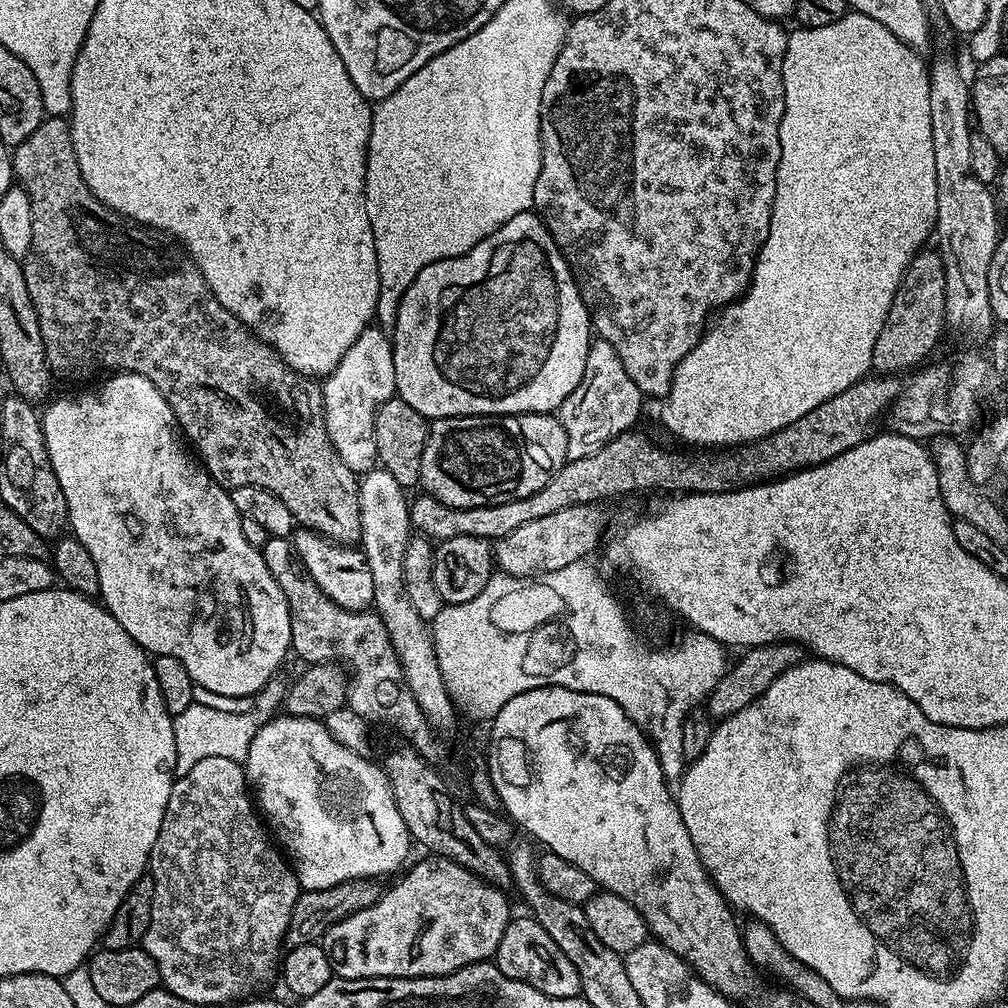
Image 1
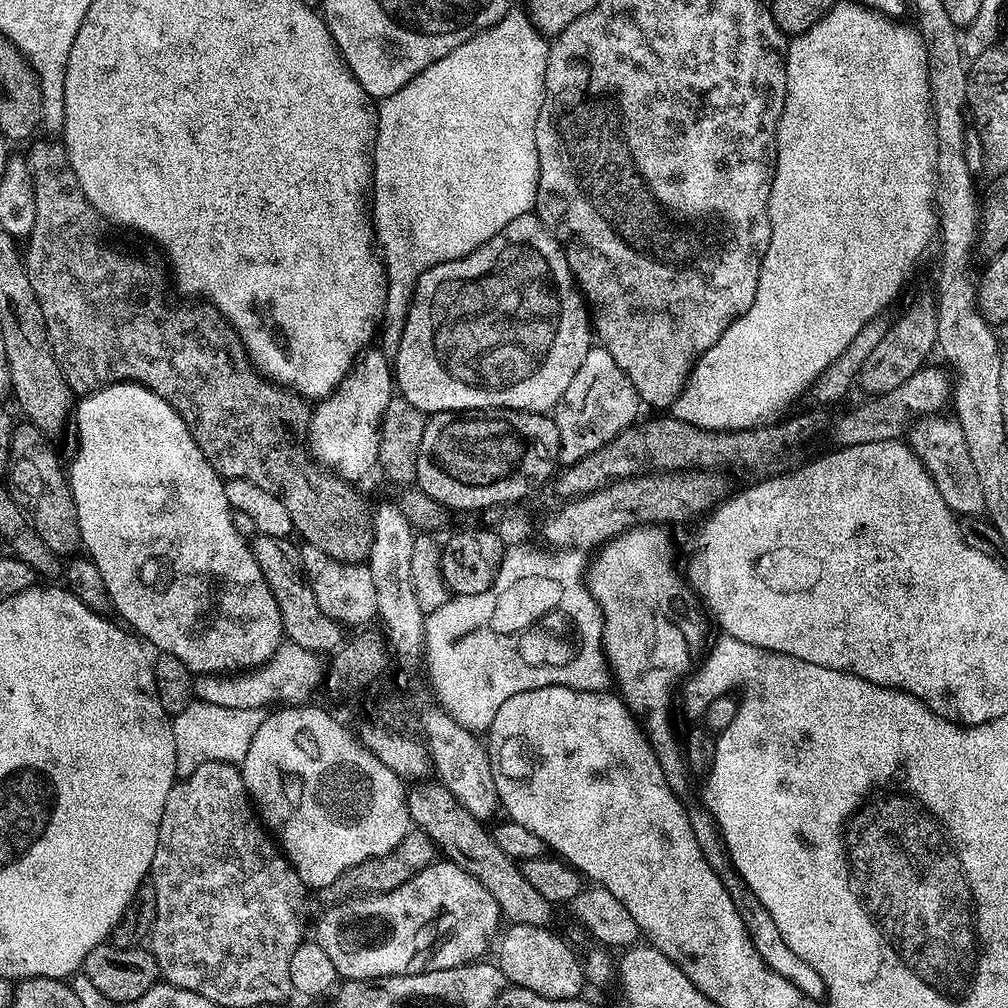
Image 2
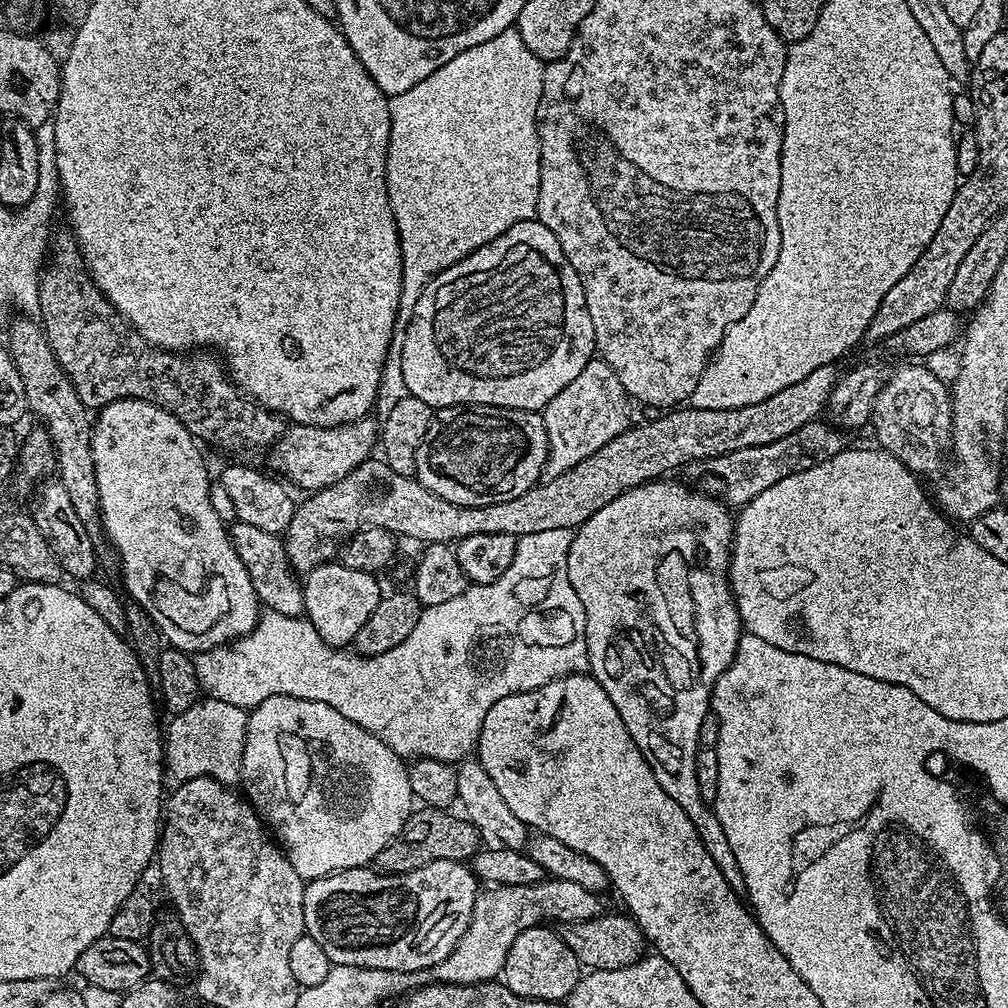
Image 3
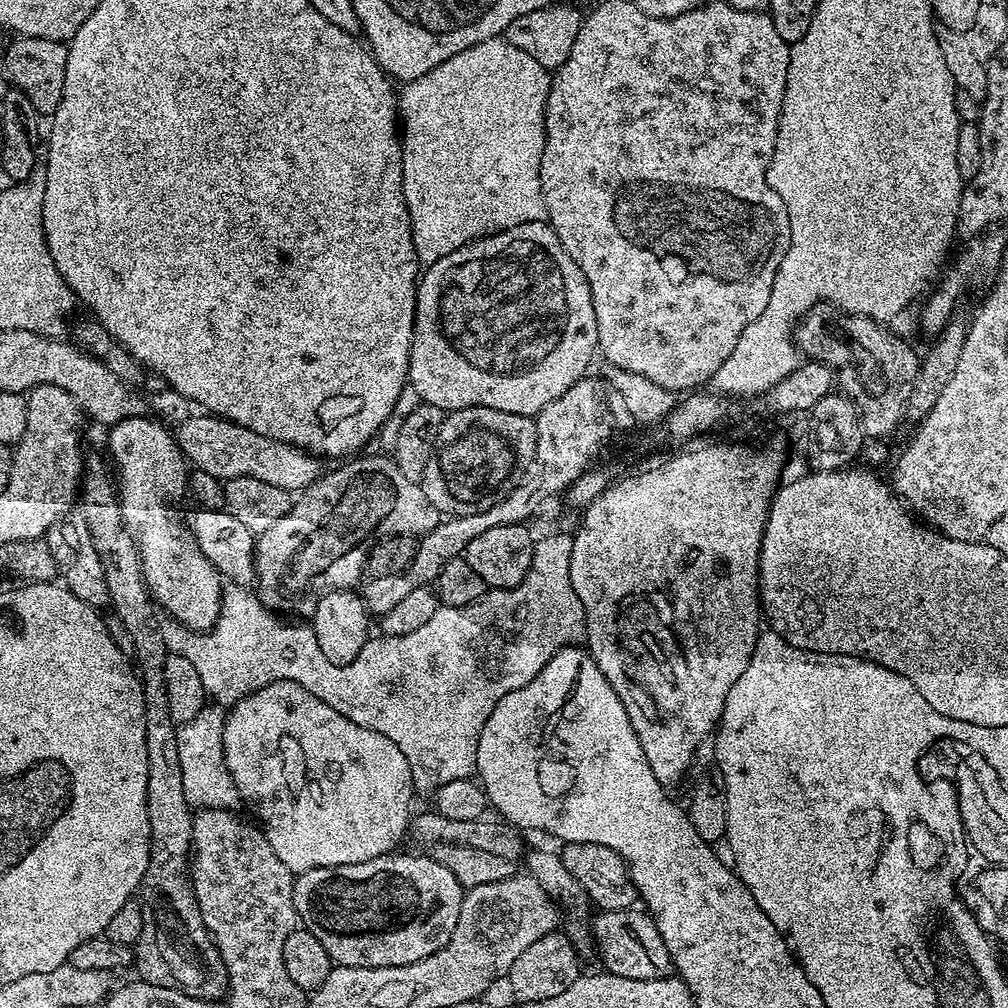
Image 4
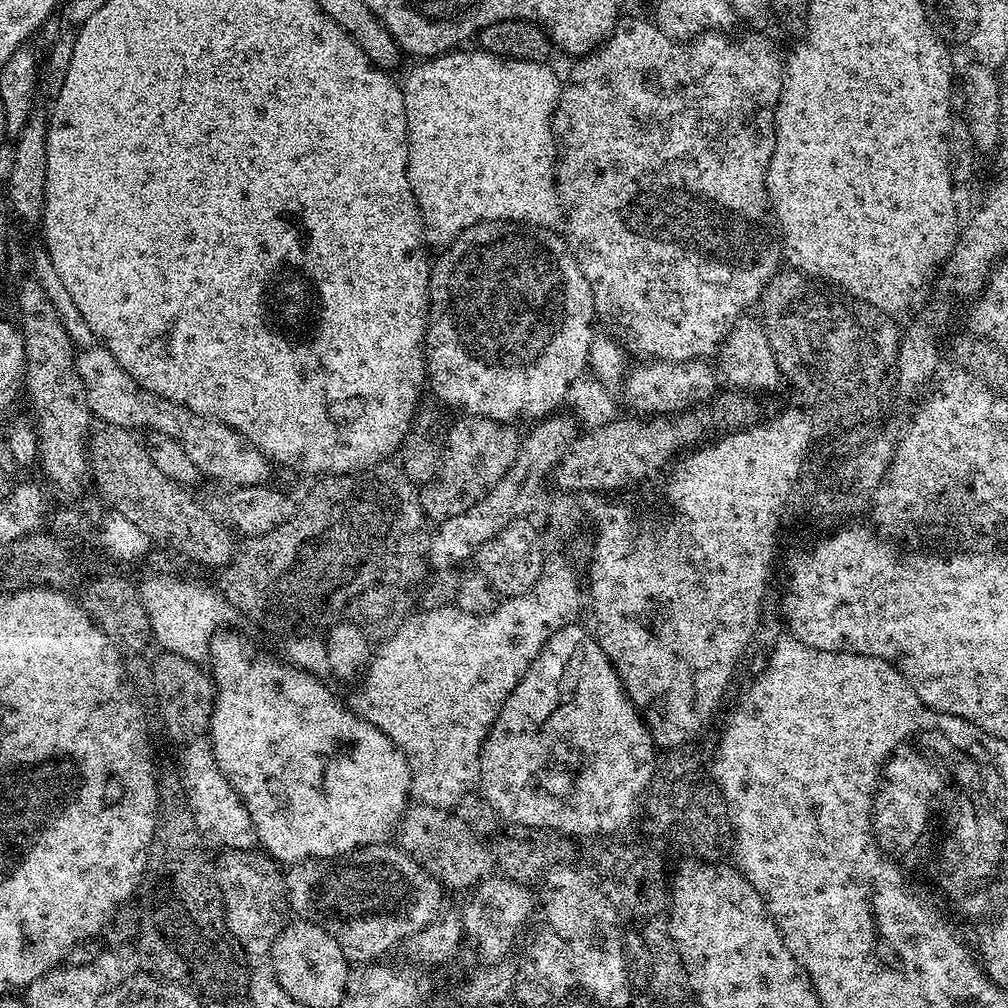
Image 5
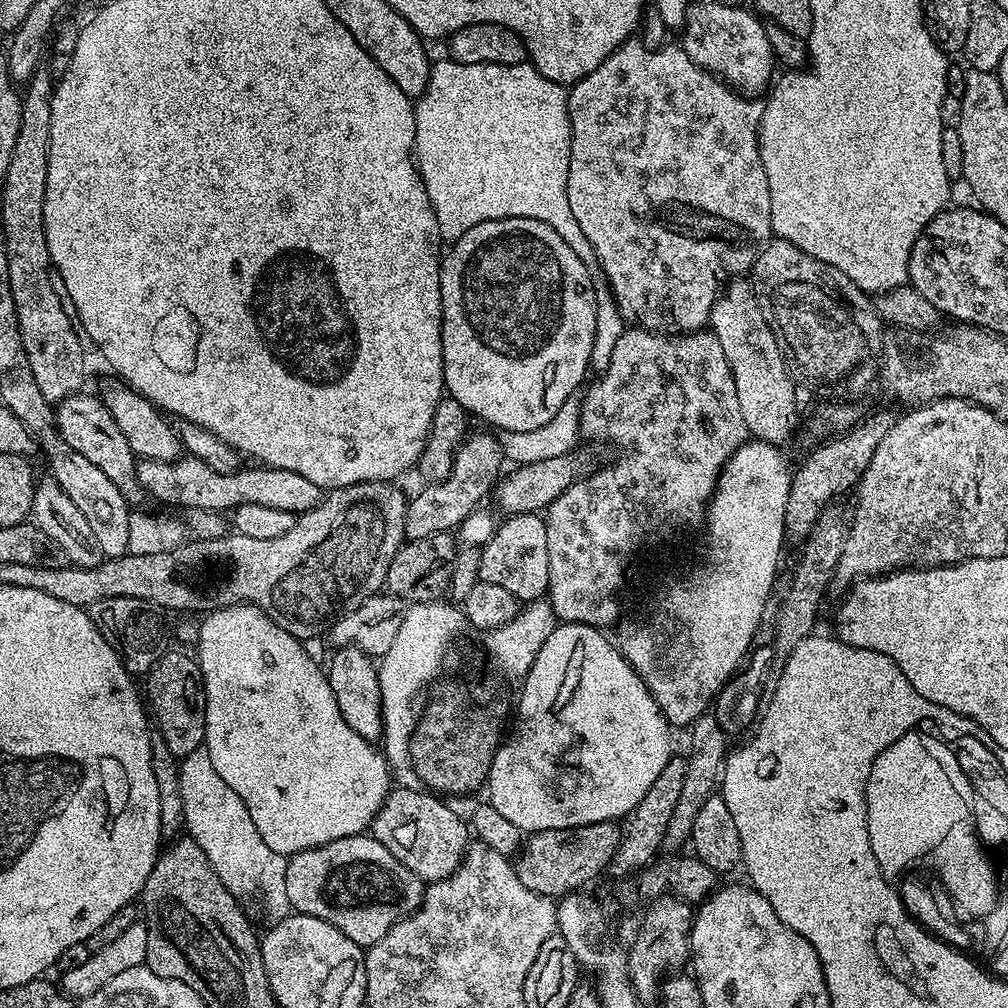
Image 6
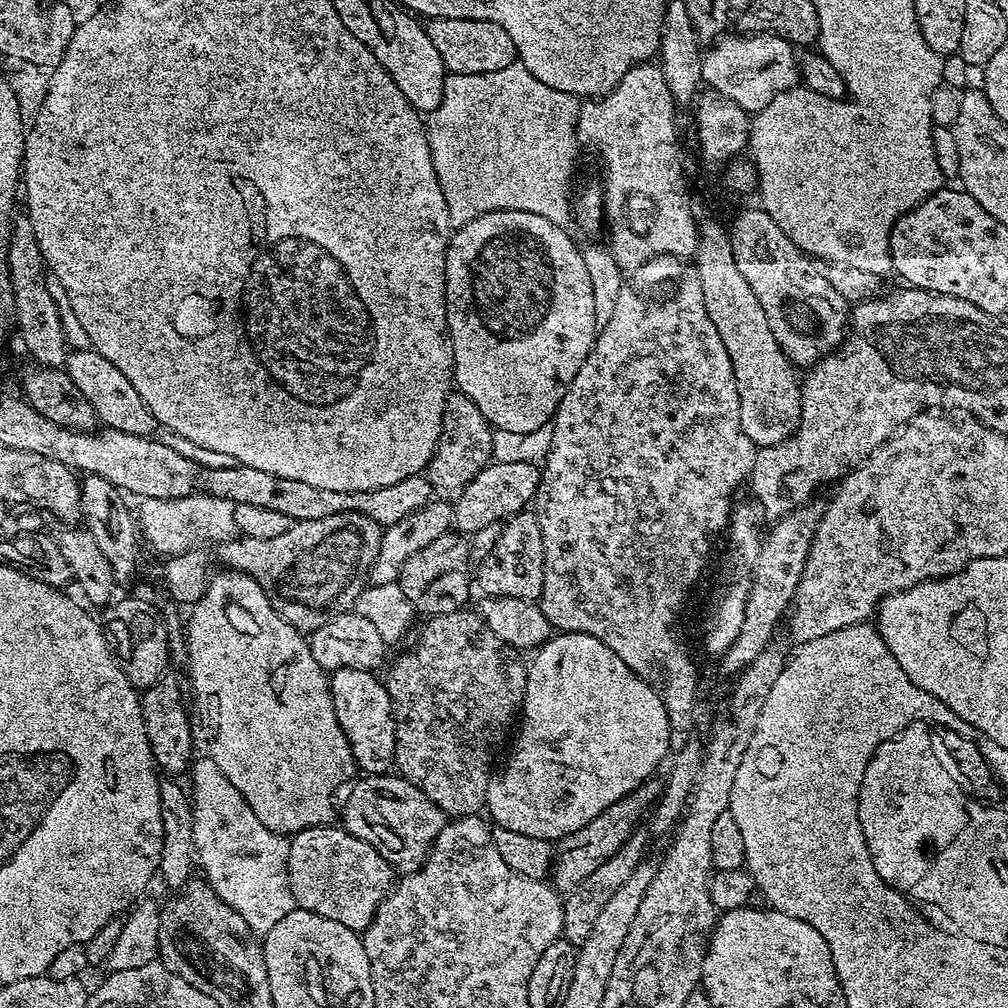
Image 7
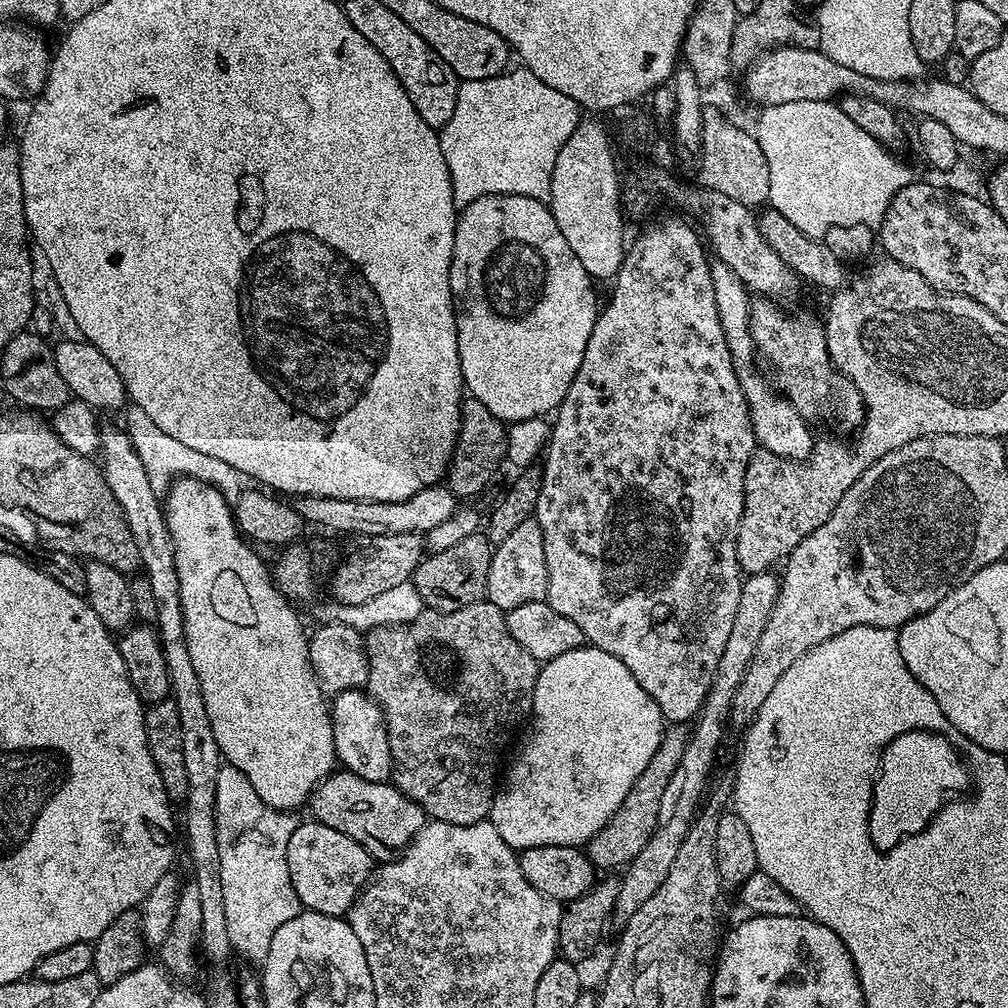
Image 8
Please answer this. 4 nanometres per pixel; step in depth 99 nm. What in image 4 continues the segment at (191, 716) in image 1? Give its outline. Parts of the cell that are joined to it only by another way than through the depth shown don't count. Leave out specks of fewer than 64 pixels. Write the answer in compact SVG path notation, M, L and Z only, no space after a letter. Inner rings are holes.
M206 706L190 722L179 725L178 734L178 759L182 765L182 786L186 790L186 798L193 809L203 810L206 808L235 809L241 803L238 794L238 786L234 786L234 778L226 766L224 757L224 717L225 709L220 706Z

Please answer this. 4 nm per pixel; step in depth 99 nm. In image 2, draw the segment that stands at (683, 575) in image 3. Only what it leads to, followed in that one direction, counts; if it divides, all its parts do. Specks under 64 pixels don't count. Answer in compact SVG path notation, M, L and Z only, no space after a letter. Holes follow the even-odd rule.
M637 526L600 544L595 553L597 556L593 560L591 557L587 565L586 583L588 593L594 598L600 609L600 619L604 622L604 659L608 662L611 679L620 687L618 695L644 729L644 737L650 742L668 785L673 792L684 794L690 773L681 737L676 737L676 728L672 725L672 695L675 692L677 695L678 685L694 668L692 648L688 645L688 636L684 632L697 632L704 636L708 632L708 624L710 628L710 620L702 611L701 601L693 585L689 581L687 584L680 577L676 560L672 557L672 540L663 531L665 529L660 526ZM692 806L688 808L688 817L690 818L690 830L694 830L694 838L698 841L698 850L702 850L706 862L710 862L710 866L714 870L714 874L718 874L722 886L728 888L730 902L734 902L734 910L738 910L738 918L742 918L742 926L746 926L746 934L750 934L750 942L754 942L758 954L762 954L762 960L776 974L782 974L782 978L786 978L794 986L798 986L798 990L802 990L802 994L820 1000L824 992L824 983L818 970L814 970L814 966L810 966L802 958L798 958L798 954L794 954L794 950L790 950L790 946L786 946L786 938L782 938L778 925L774 923L774 918L770 918L770 910L766 910L766 906L762 906L762 902L758 902L758 894L754 894L754 890L750 890L744 885L744 879L732 864L732 855L728 853L724 836L720 833L720 827L716 825L712 813L703 806L697 806L697 808Z

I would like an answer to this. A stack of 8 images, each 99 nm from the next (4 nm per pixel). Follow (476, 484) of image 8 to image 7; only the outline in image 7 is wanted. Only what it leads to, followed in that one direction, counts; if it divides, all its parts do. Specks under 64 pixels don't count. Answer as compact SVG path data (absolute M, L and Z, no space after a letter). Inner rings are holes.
M458 390L449 392L442 414L440 437L426 469L433 493L444 498L455 498L484 467L493 463L493 431L482 410L478 410L478 406L474 406L474 402L466 398L466 394Z

